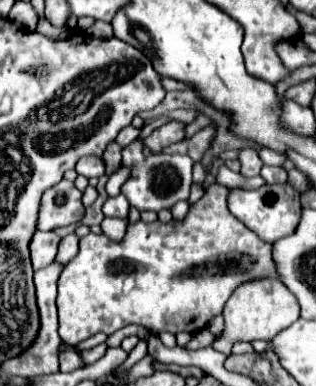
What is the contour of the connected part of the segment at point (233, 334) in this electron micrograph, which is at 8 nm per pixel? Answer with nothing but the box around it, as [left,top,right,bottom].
[212,279,300,355]

